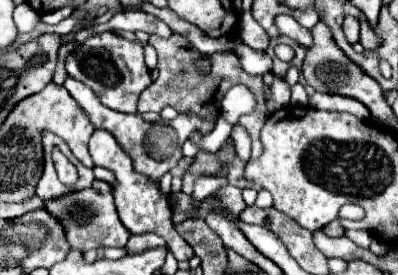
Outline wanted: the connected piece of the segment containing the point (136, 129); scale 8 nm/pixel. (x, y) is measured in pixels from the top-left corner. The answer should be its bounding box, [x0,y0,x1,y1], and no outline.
[63,78,215,182]

